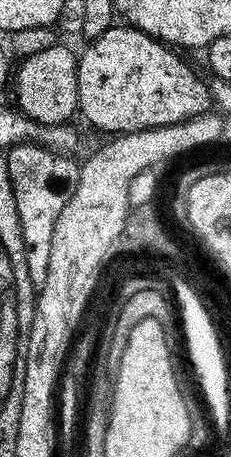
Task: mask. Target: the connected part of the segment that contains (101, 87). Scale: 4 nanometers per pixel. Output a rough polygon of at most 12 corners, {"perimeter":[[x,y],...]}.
{"perimeter":[[114,24],[78,54],[79,113],[108,136],[209,113],[173,47]]}

